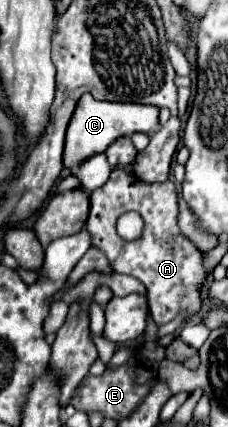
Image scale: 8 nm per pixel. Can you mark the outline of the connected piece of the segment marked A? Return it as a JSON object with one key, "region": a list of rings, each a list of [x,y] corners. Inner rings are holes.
{"region":[[[116,168],[102,190],[90,192],[90,214],[84,224],[92,236],[92,248],[106,254],[112,268],[120,274],[138,278],[148,290],[148,306],[158,326],[168,324],[182,308],[188,310],[188,318],[194,316],[200,302],[200,282],[204,280],[202,252],[180,234],[176,226],[176,188],[174,182],[142,182],[132,170]],[[126,212],[138,212],[144,220],[144,230],[136,240],[124,240],[116,232],[118,216]]]}

